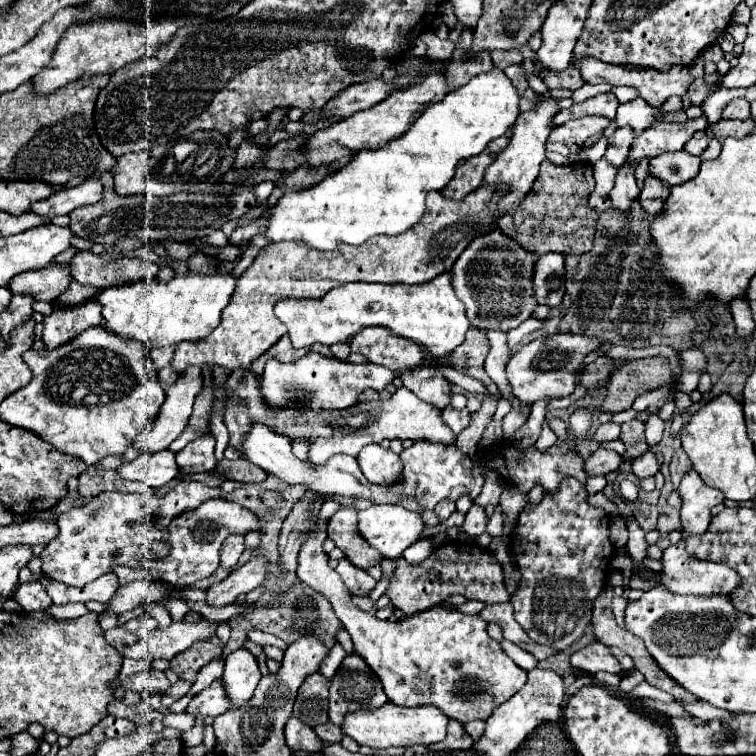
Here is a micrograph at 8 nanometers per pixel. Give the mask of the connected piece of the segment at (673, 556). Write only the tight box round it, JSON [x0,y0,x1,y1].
[658,542,740,596]

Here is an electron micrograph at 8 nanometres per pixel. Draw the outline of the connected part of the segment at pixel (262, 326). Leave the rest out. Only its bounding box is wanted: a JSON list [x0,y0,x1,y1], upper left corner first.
[172,186,504,376]

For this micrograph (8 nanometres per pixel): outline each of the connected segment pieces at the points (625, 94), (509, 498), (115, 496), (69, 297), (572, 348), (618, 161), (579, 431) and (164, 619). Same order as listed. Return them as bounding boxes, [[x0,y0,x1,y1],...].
[[610,86,638,102],[500,486,526,522],[40,482,222,586],[56,280,98,306],[506,334,600,404],[604,126,634,166],[570,410,592,440],[146,604,172,628]]

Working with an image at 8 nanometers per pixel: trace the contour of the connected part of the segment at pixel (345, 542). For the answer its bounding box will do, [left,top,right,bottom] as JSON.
[328,508,384,570]

